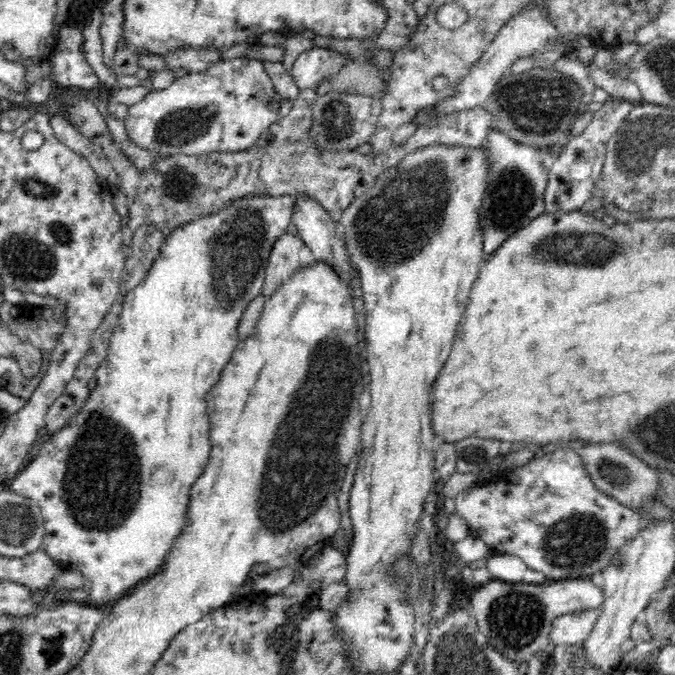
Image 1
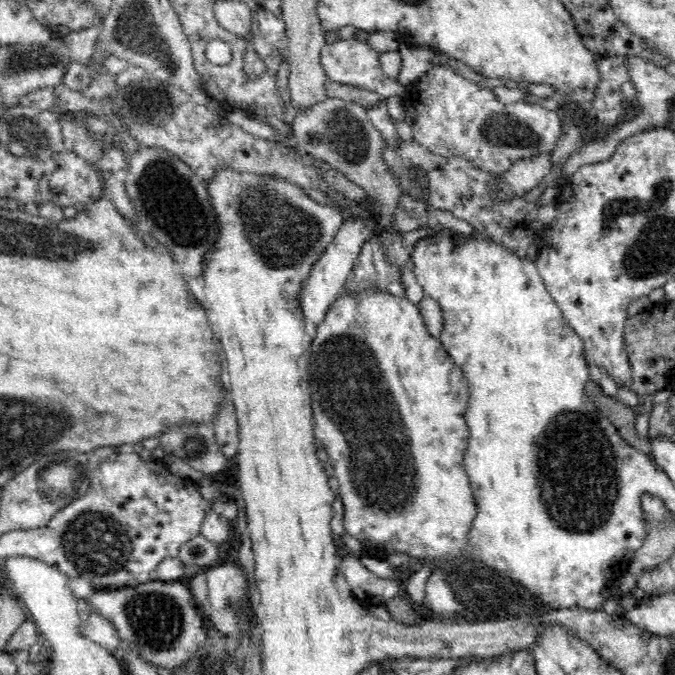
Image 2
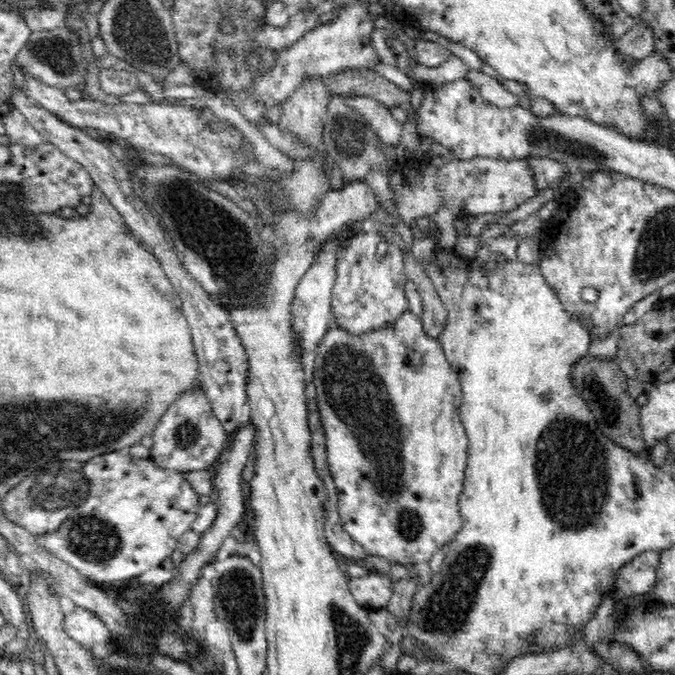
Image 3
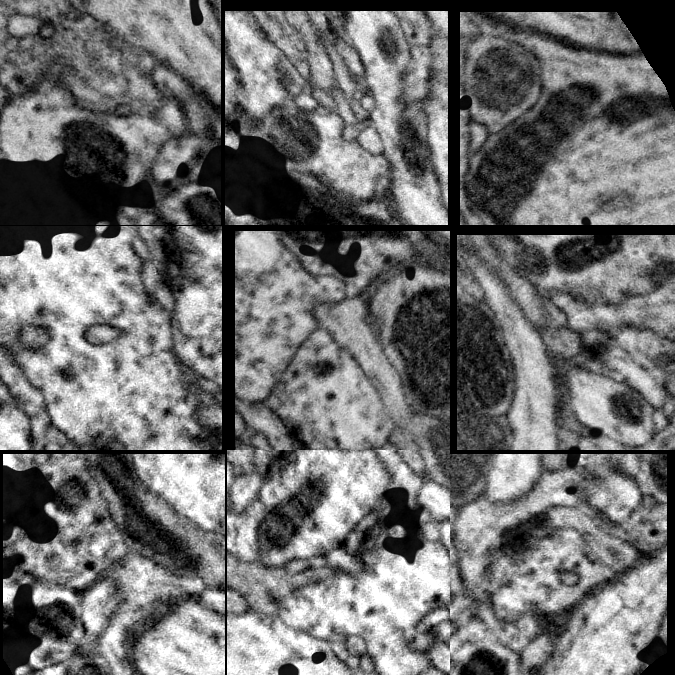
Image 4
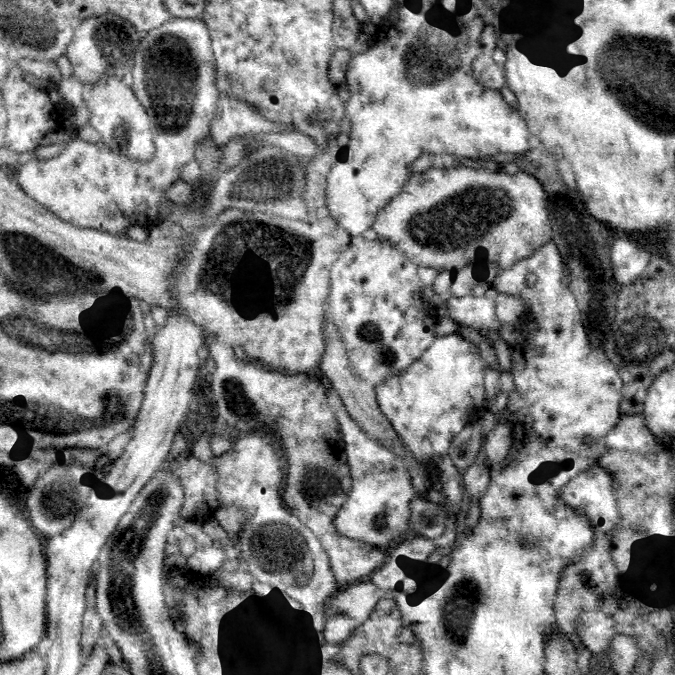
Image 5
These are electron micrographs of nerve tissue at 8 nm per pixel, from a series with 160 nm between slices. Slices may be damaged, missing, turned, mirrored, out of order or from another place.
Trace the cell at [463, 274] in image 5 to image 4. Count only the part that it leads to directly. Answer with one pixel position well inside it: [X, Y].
[243, 490]

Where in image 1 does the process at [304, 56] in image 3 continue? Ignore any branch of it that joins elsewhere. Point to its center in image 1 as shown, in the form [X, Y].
[311, 67]

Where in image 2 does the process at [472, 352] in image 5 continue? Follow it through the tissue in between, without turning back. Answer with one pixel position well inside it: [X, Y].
[389, 404]

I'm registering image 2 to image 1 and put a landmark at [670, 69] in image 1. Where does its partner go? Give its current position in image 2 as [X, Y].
[4, 69]

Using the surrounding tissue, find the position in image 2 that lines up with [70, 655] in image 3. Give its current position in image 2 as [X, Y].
[71, 665]

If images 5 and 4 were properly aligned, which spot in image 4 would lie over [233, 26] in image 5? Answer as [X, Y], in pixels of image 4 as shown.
[572, 554]

